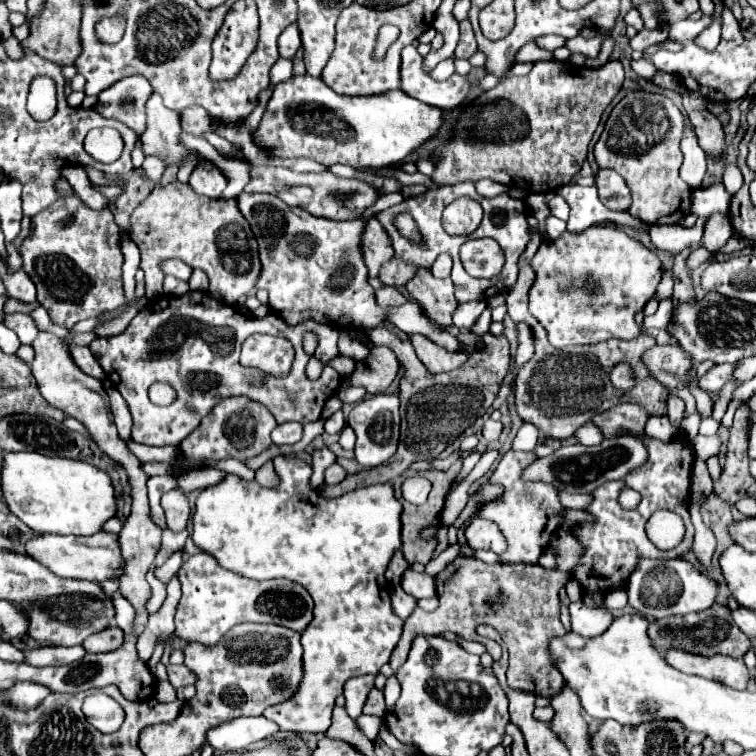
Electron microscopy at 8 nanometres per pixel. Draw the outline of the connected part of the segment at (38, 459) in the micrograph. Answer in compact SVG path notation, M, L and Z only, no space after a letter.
M7 452L1 468L1 490L11 514L35 534L95 534L117 512L117 496L103 470L39 452Z

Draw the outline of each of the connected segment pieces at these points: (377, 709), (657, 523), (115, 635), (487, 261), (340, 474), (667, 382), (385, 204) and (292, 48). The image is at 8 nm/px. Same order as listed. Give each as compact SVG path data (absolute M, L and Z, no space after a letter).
M373 688L369 692L369 698L365 702L365 708L363 708L363 714L371 714L371 716L385 716L387 714L387 708L385 708L385 700L383 700L383 692Z
M659 510L647 520L647 538L659 548L659 550L671 550L675 548L685 534L685 526L679 514L671 510Z
M111 624L105 630L89 636L83 642L83 646L85 646L87 652L111 652L111 650L117 650L123 644L123 638L125 638L123 630L115 624Z
M467 240L461 246L463 268L475 278L493 278L503 268L503 250L495 240Z
M331 464L327 470L325 470L325 484L329 484L329 486L333 486L333 484L339 484L339 482L343 482L345 480L345 476L347 476L347 472L345 472L345 468L341 466L341 464Z
M655 344L647 352L643 352L643 364L667 390L689 388L691 360L679 346Z
M393 192L393 194L381 194L379 198L377 198L377 202L373 204L373 206L369 206L365 212L361 212L361 216L357 216L359 220L369 220L371 216L375 216L377 212L381 212L381 210L387 210L389 206L395 206L395 204L399 204L403 200L403 196L401 196L401 192Z
M295 24L287 26L283 30L283 34L279 36L279 56L283 58L293 58L293 54L297 52L297 48L301 46L301 38L299 38L299 30Z

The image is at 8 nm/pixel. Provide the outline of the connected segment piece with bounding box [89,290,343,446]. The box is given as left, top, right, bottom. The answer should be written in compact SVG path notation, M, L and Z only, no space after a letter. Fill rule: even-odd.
M189 290L181 296L159 296L159 302L149 300L147 308L143 308L129 322L125 332L111 338L97 338L89 344L89 350L105 370L105 376L129 404L133 414L133 442L165 446L179 444L197 428L201 418L219 400L229 396L249 396L251 400L269 408L279 424L291 422L293 418L309 418L309 422L315 422L323 410L323 404L343 382L335 368L329 366L329 362L337 356L337 336L339 330L331 324L305 320L297 326L289 326L275 314L263 320L249 318L231 304L223 304L221 300L213 298L209 292ZM307 330L319 336L319 346L313 356L325 364L317 380L307 380L305 376L305 366L311 356L303 350L301 336ZM255 332L283 336L293 344L295 364L291 368L291 376L275 380L273 376L263 376L263 372L255 372L253 368L243 368L239 364L241 344L249 334ZM153 382L169 382L177 390L177 404L171 404L169 408L151 404L147 388Z

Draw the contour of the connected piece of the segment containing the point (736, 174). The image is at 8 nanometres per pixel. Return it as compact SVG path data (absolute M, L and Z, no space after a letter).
M725 163L724 169L723 184L728 194L733 196L743 185L743 176L736 165Z

